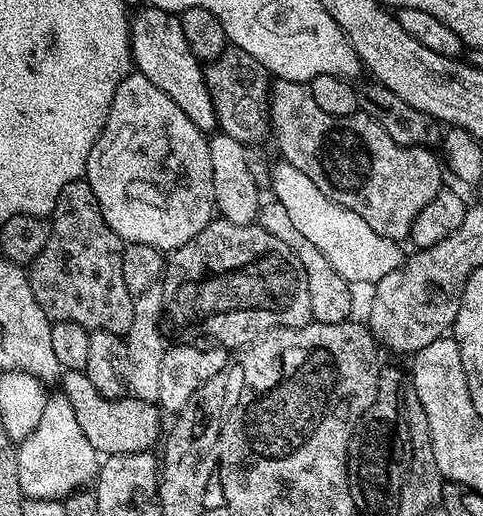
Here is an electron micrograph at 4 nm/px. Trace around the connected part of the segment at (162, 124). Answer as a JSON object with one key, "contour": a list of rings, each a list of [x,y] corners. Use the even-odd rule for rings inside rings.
{"contour":[[[139,74],[128,75],[118,86],[118,90],[114,90],[114,98],[110,102],[110,110],[108,111],[104,128],[98,134],[98,138],[90,150],[86,165],[87,182],[94,190],[94,198],[98,198],[98,206],[102,210],[102,218],[106,218],[110,230],[114,230],[114,234],[118,234],[121,240],[127,243],[154,246],[165,254],[171,254],[174,249],[181,248],[183,244],[190,242],[190,238],[202,234],[202,230],[214,219],[214,213],[217,211],[213,167],[211,166],[208,142],[209,137],[200,132],[198,126],[194,126],[194,122],[190,122],[190,118],[186,118],[186,114],[182,114],[182,110],[178,110],[178,106],[174,106],[171,98],[166,94],[162,94],[162,90],[158,90],[158,86],[154,86],[154,82],[150,82],[150,78]]]}

